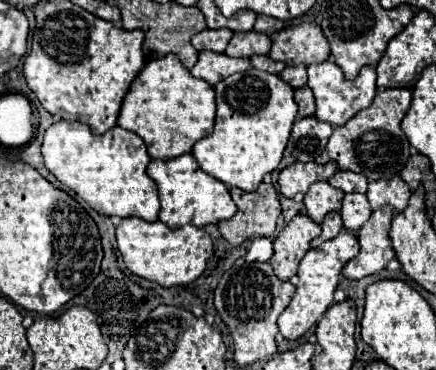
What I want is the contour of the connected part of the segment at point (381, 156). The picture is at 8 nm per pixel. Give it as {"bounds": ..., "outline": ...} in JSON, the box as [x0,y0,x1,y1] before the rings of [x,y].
{"bounds":[322,88,412,182],"outline":[[[378,88],[370,108],[358,112],[344,126],[334,128],[322,152],[322,162],[326,164],[334,160],[340,170],[362,172],[370,182],[384,176],[398,174],[410,158],[410,144],[400,128],[406,108],[410,108],[410,98],[412,92],[408,88]]]}

